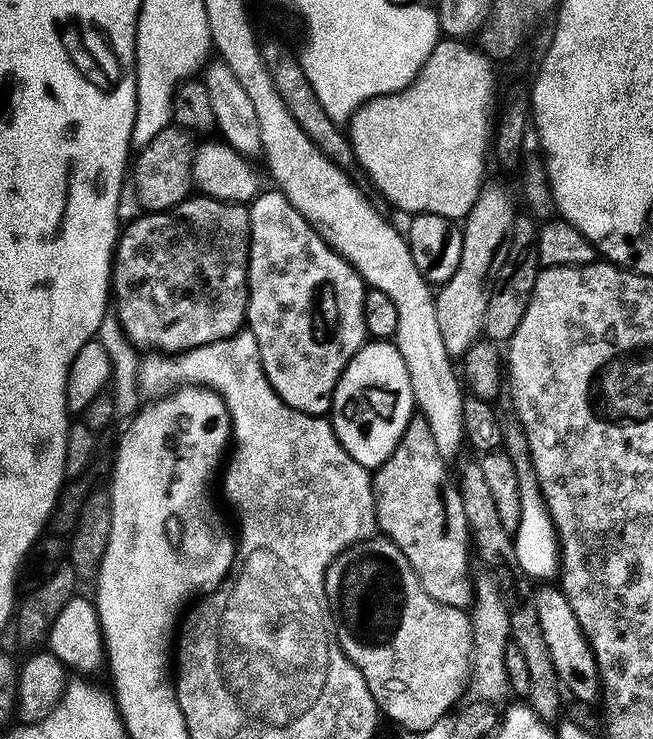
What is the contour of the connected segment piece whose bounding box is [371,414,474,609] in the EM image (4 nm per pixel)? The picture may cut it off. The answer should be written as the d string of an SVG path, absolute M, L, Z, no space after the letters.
M413 415L390 458L371 473L376 527L406 554L430 598L467 609L474 599L474 572L468 569L470 531L460 489L444 463L446 457L434 442L428 421Z

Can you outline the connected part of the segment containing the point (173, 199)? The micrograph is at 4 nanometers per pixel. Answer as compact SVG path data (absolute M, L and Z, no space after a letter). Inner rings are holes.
M169 126L154 136L153 141L135 153L130 168L130 186L134 191L139 207L145 213L169 212L174 206L187 200L193 191L192 153L194 140L179 126ZM137 155L137 156L136 156Z

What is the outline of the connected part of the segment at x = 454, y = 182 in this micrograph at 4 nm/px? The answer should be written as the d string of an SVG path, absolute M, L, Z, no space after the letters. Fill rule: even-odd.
M441 38L436 41L434 50L430 54L430 58L422 66L422 70L418 73L412 83L407 84L401 92L391 92L388 96L379 96L373 100L367 100L363 106L357 108L352 113L346 124L346 135L352 141L352 149L356 155L357 165L376 183L376 188L393 204L396 208L401 208L409 214L426 213L440 215L444 219L453 222L463 221L468 215L468 211L474 206L474 202L478 198L481 188L486 183L486 175L484 176L484 155L490 152L490 137L494 132L494 110L492 114L492 91L496 88L496 80L492 77L493 61L484 55L479 47L471 48L468 42L460 38Z

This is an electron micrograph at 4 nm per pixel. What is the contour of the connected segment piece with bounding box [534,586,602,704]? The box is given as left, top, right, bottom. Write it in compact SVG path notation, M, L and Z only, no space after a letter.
M540 586L534 601L538 612L539 625L542 628L543 641L549 650L551 662L553 662L559 683L563 691L568 692L576 700L584 704L592 704L601 699L600 671L598 662L594 658L594 650L588 645L586 634L582 626L578 626L578 617L574 614L570 602L566 602L563 592L556 586Z

